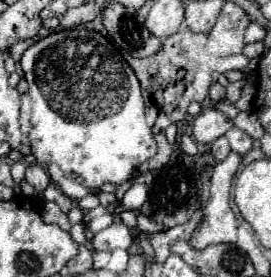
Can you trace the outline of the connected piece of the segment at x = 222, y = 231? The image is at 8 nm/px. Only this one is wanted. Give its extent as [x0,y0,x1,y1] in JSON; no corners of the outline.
[191,153,241,249]

